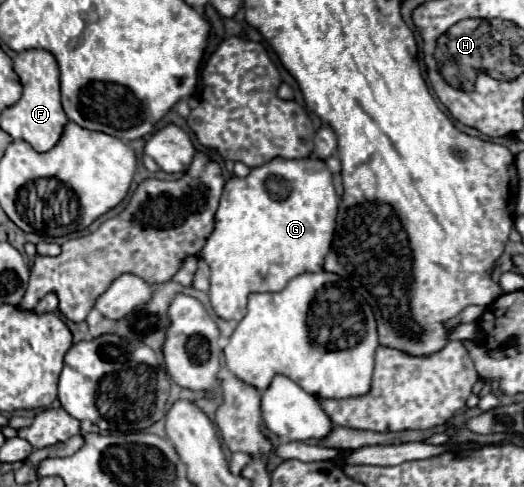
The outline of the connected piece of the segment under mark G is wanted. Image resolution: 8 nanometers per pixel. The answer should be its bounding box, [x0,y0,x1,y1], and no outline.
[201,157,337,321]

